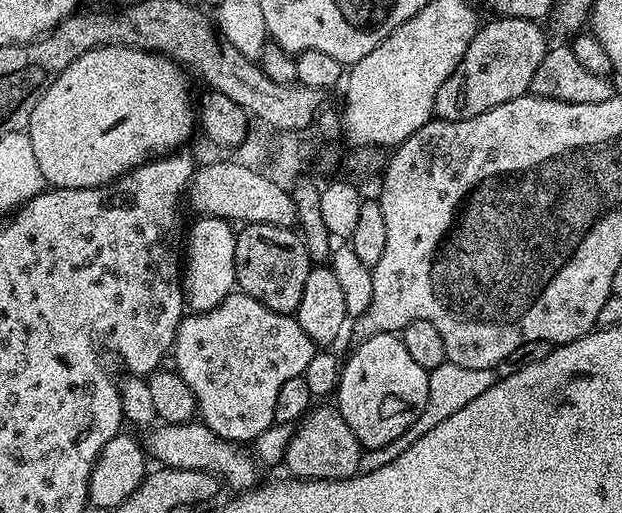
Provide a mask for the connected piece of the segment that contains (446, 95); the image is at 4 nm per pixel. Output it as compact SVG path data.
M503 16L490 19L490 24L482 23L478 27L475 38L467 46L467 54L455 66L451 78L439 86L439 94L435 94L433 115L439 120L466 120L475 118L475 114L483 114L495 106L503 106L503 102L511 102L515 98L526 95L530 91L531 78L535 78L535 70L539 70L539 62L543 62L547 51L545 32L536 20L524 20L514 16Z

